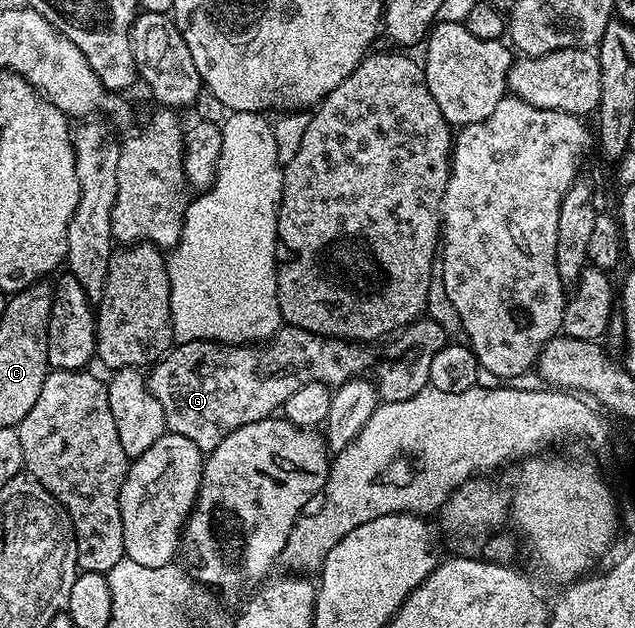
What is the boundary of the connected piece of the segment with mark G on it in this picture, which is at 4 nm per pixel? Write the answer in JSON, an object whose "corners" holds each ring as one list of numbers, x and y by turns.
{"corners":[[283,326,265,342,257,344,219,344,216,340,187,340,178,342,149,369,146,385,152,398,160,402,164,410,166,431,184,434,184,438,196,442,203,453,210,453,220,441,228,438,232,430,248,426,252,422,271,419,274,412,285,405,296,390,305,384,324,384,333,390,346,380,355,379,366,352,361,343,340,340,336,336,317,336,303,328]]}

